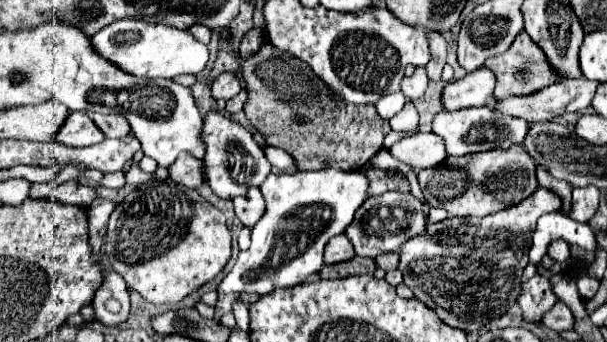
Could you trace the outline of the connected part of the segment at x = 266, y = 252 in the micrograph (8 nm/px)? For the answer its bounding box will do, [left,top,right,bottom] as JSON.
[216,169,368,295]

